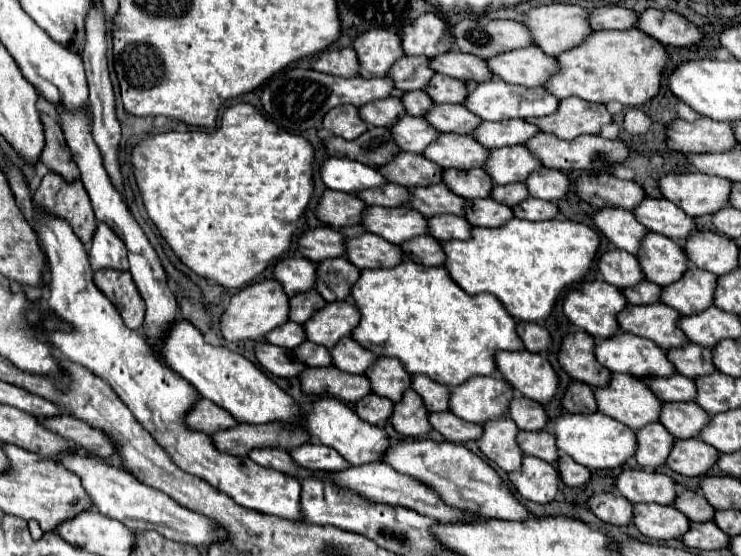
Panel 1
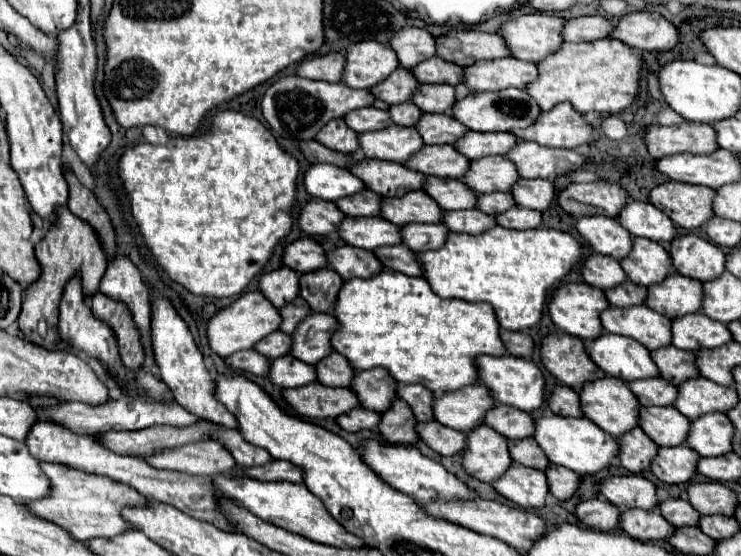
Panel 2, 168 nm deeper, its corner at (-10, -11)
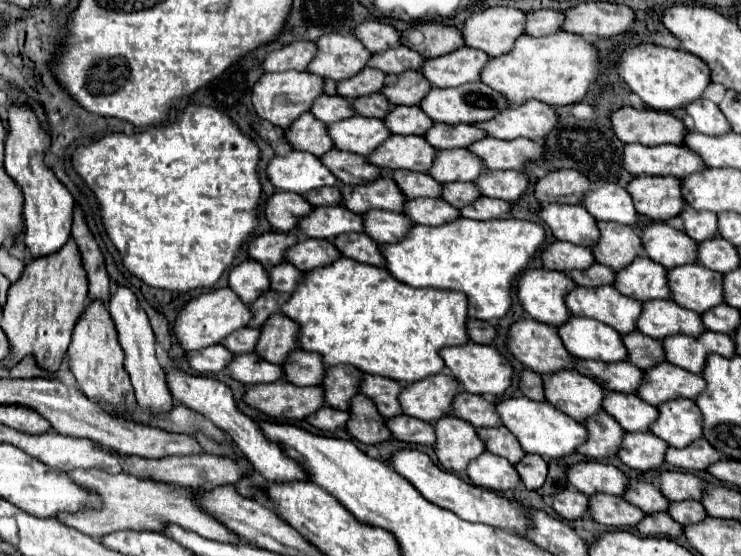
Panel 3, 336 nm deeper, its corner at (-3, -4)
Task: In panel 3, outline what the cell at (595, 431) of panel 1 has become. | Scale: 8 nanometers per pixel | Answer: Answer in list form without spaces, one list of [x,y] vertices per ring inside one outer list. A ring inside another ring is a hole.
[[[520,396],[520,398],[500,400],[496,406],[502,424],[518,438],[524,452],[528,454],[538,454],[544,458],[564,458],[574,454],[576,448],[580,448],[588,440],[588,430],[584,424],[576,422],[574,418],[560,412],[556,406],[548,402],[534,402],[526,396]]]

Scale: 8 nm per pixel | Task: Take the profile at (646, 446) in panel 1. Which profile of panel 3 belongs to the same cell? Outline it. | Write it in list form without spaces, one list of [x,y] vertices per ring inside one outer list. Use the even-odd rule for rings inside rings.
[[[606,412],[596,416],[596,420],[588,420],[588,444],[580,448],[580,454],[596,460],[604,460],[610,456],[616,456],[622,440],[624,440],[624,428]]]

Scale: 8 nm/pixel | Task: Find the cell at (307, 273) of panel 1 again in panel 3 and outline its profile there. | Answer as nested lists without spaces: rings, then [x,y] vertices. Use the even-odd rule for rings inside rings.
[[[246,260],[232,268],[228,286],[246,302],[256,302],[264,292],[270,290],[270,272],[256,260]]]

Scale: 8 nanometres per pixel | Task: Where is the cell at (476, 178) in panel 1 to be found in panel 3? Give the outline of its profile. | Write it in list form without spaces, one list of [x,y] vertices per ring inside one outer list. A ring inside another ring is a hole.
[[[396,170],[396,172],[392,172],[392,178],[396,180],[400,190],[408,198],[440,198],[440,194],[442,194],[442,186],[424,172]]]

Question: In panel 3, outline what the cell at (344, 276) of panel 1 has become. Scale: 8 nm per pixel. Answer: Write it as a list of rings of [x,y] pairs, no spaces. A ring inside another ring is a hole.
[[[278,264],[270,270],[270,278],[272,278],[272,288],[284,294],[292,294],[296,290],[296,286],[300,284],[300,280],[304,280],[306,272],[298,270],[292,264]]]

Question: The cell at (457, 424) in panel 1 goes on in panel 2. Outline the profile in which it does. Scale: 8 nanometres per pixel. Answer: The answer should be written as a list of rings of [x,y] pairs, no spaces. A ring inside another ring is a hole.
[[[437,421],[417,423],[417,433],[421,435],[421,441],[425,441],[439,455],[455,455],[461,453],[465,447],[463,433],[455,429],[447,429]]]

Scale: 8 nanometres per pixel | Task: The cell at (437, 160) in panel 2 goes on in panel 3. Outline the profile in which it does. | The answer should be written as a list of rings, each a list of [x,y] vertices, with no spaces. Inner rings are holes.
[[[392,136],[366,160],[386,170],[416,170],[428,172],[436,158],[436,148],[430,146],[424,136]]]

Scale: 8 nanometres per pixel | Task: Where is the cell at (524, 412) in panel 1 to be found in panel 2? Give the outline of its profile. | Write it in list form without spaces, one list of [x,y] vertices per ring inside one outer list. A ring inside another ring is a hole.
[[[495,403],[487,411],[483,423],[507,439],[525,439],[525,437],[533,435],[533,423],[531,421],[533,419],[529,413],[523,413],[519,409],[511,409],[507,405]]]

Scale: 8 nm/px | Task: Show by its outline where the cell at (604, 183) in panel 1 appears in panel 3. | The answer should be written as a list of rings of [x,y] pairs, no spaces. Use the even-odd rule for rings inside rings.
[[[554,170],[538,180],[534,196],[546,204],[582,204],[586,192],[592,190],[592,182],[580,172]]]

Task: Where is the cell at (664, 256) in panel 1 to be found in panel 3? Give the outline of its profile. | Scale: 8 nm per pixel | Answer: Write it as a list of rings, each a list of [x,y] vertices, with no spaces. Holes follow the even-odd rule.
[[[600,222],[600,244],[594,246],[596,262],[620,270],[634,262],[636,256],[644,252],[644,244],[640,240],[640,234],[628,226],[612,224],[612,222]]]

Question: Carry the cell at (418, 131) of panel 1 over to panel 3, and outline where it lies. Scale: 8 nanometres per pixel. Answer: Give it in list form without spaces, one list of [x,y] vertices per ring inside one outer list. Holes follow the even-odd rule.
[[[352,116],[348,120],[330,124],[328,132],[336,148],[356,152],[360,156],[370,156],[370,152],[374,152],[382,142],[392,136],[384,120],[364,116]]]

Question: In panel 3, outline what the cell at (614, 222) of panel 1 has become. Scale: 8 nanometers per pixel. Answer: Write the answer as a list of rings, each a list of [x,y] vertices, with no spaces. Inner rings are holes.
[[[550,204],[542,208],[540,218],[546,222],[546,226],[558,240],[566,240],[588,248],[598,244],[600,238],[598,220],[580,204],[578,206]]]

